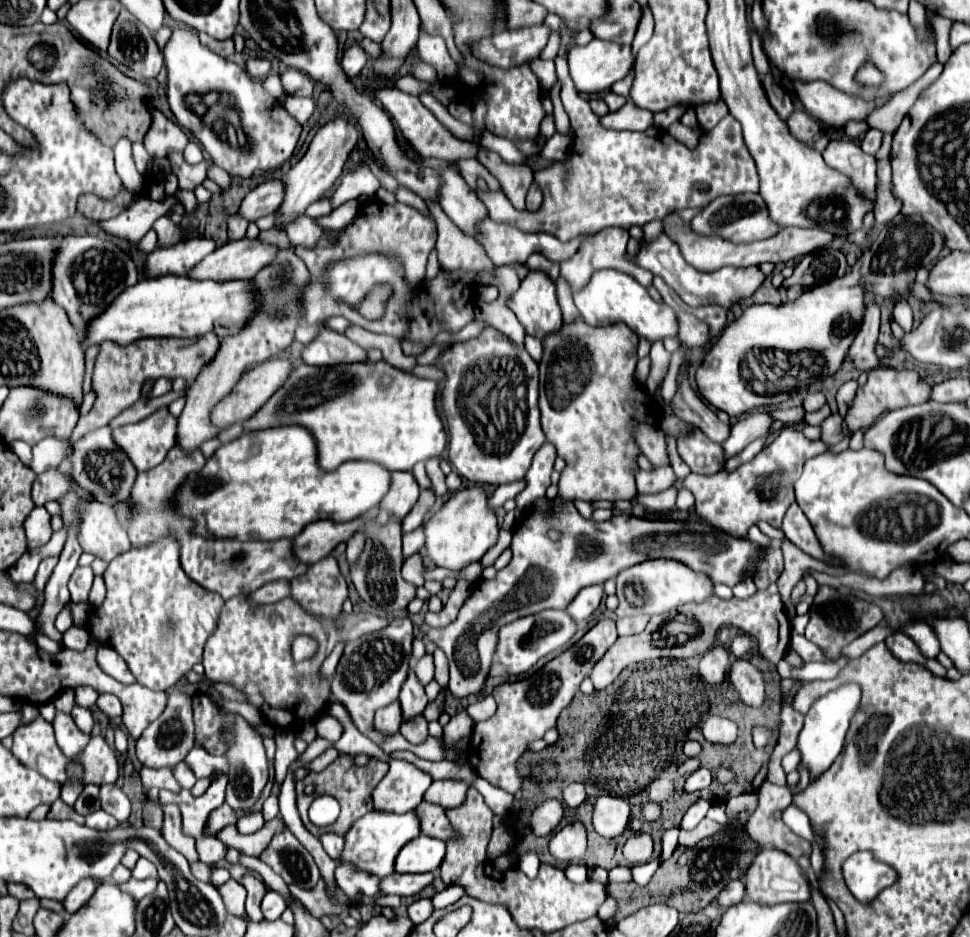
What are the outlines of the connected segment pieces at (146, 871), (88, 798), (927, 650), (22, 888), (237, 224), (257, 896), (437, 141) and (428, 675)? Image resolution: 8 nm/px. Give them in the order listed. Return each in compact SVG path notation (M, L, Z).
M139 857L139 861L137 861L137 865L135 865L135 869L133 869L133 877L135 877L135 879L149 879L149 877L159 879L157 867L155 867L149 859L143 859L143 857Z
M91 783L83 789L83 793L79 795L79 799L77 799L75 805L73 805L73 809L75 809L79 815L83 815L83 817L99 811L99 807L101 807L101 805L99 805L99 787L97 787L97 785L91 785Z
M907 623L907 625L899 627L899 631L905 635L911 635L911 639L917 643L919 651L927 659L935 659L939 655L937 635L931 631L931 627L927 623Z
M9 883L9 893L17 899L31 899L35 895L27 885L21 885L21 883Z
M229 215L227 225L229 225L229 241L239 241L239 239L245 237L245 231L247 231L249 223L239 215Z
M245 873L241 879L241 885L247 889L247 913L251 921L261 921L261 899L265 895L265 885L259 877Z
M381 87L381 89L373 89L373 97L377 101L381 101L383 109L393 117L393 121L397 123L399 131L403 133L403 137L413 145L413 149L421 155L421 157L439 157L439 159L451 159L451 161L457 161L457 159L469 159L469 157L475 157L477 155L477 147L469 141L459 141L457 137L453 137L437 119L435 115L423 107L423 103L413 97L413 95L407 95L395 87Z
M425 653L417 663L415 663L415 673L419 675L419 681L423 685L427 685L431 679L433 679L433 673L435 673L435 665L433 665L433 655Z

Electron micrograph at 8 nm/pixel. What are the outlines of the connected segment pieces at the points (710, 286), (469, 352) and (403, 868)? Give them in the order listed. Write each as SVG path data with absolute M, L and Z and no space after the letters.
M661 235L659 239L651 243L643 243L637 259L631 259L633 263L641 265L643 269L649 269L653 275L659 275L665 279L665 283L689 305L689 307L703 307L703 305L719 305L723 309L731 309L735 303L741 299L751 297L761 283L765 281L765 275L761 273L759 267L747 267L747 269L737 269L737 267L721 267L711 273L701 273L693 269L681 255L677 243L673 243L667 235Z
M485 327L479 337L453 343L437 359L435 367L445 371L445 387L441 393L441 407L449 423L449 461L457 473L473 483L503 485L523 479L531 467L535 451L545 443L539 425L539 371L537 363L523 345L513 343L507 335L493 327Z
M419 835L419 839L411 839L399 851L395 859L397 873L429 873L435 871L445 855L445 841L431 839L427 835Z

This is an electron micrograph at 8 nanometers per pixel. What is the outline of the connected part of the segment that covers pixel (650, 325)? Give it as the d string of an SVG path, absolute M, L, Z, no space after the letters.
M603 269L595 271L589 279L589 283L573 293L575 307L579 309L581 317L589 325L611 325L611 323L625 323L629 329L633 329L639 337L645 337L649 341L665 339L665 337L675 337L677 335L677 323L675 323L675 313L671 311L669 305L657 303L649 297L647 289L641 287L633 277L627 273L619 273L615 269Z

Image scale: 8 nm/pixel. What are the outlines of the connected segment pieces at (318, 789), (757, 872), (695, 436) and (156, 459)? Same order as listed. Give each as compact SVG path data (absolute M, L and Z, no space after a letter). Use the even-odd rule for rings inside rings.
M339 755L339 757L337 757L329 767L325 767L321 773L313 773L313 775L311 775L311 785L315 787L315 791L313 791L311 795L305 795L305 793L303 793L305 781L297 781L297 809L299 809L299 815L301 815L301 819L303 819L303 825L305 825L313 835L321 835L323 831L333 831L333 833L337 833L337 835L345 835L345 833L347 833L347 827L351 827L351 823L353 823L355 819L359 819L359 817L363 817L365 813L371 811L371 791L373 791L375 785L385 777L387 767L389 767L389 763L379 761L377 757L371 757L367 765L357 765L351 755ZM323 793L333 795L333 797L339 801L339 805L341 805L341 815L339 815L339 819L337 819L333 825L329 825L327 829L313 825L313 823L309 821L309 817L307 817L307 809L309 809L309 805L311 805L311 801L313 801L315 797L323 795Z
M763 849L757 853L751 867L747 869L745 897L749 901L763 903L763 905L777 905L787 901L809 901L809 883L805 879L803 869L797 865L795 859L787 857L787 853L775 849Z
M695 429L689 435L677 439L677 449L681 459L691 467L693 473L715 475L725 469L725 451L719 443L713 443L703 435L703 431Z
M161 407L139 423L113 429L113 441L125 451L137 471L157 467L177 439L177 419Z

